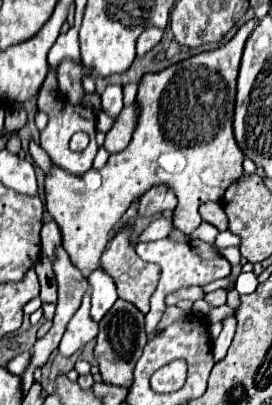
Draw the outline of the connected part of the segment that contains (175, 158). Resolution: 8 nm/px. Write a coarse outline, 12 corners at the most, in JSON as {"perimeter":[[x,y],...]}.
{"perimeter":[[256,21],[138,87],[130,145],[82,177],[44,207],[84,279],[108,233],[166,183],[190,235],[244,153],[232,117]]}

